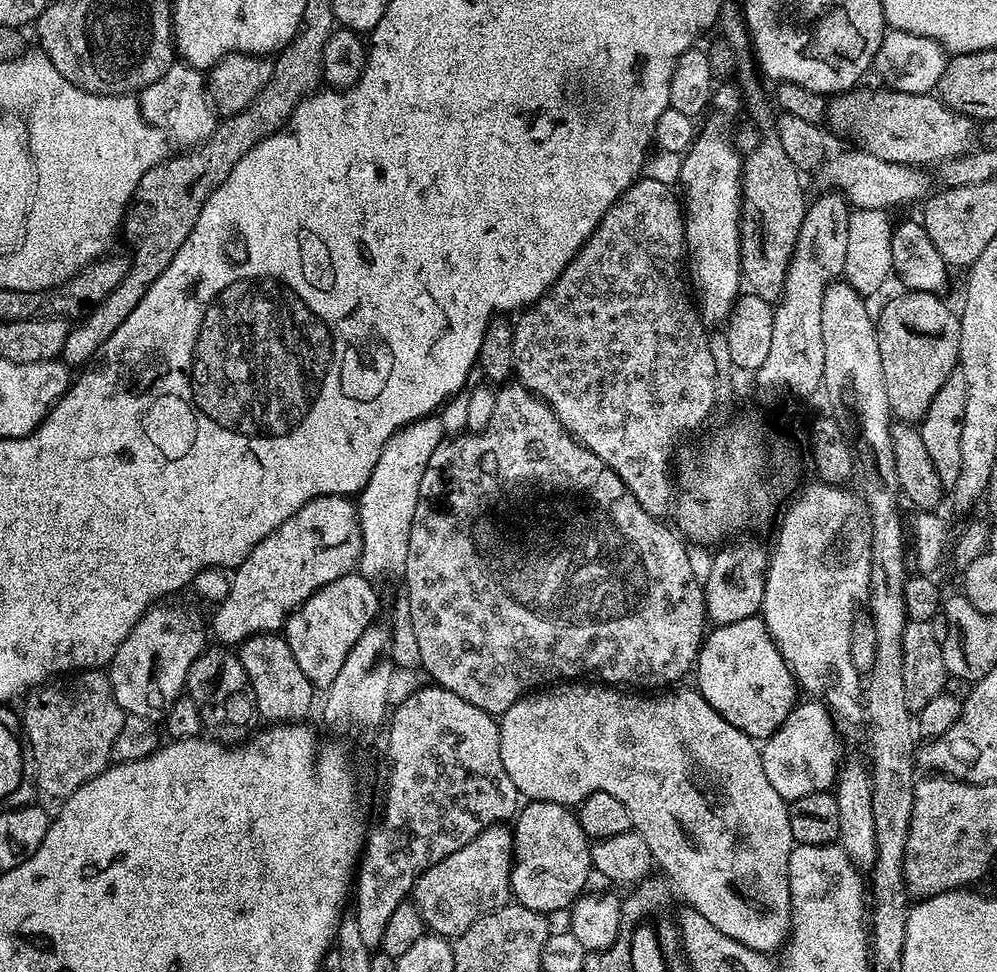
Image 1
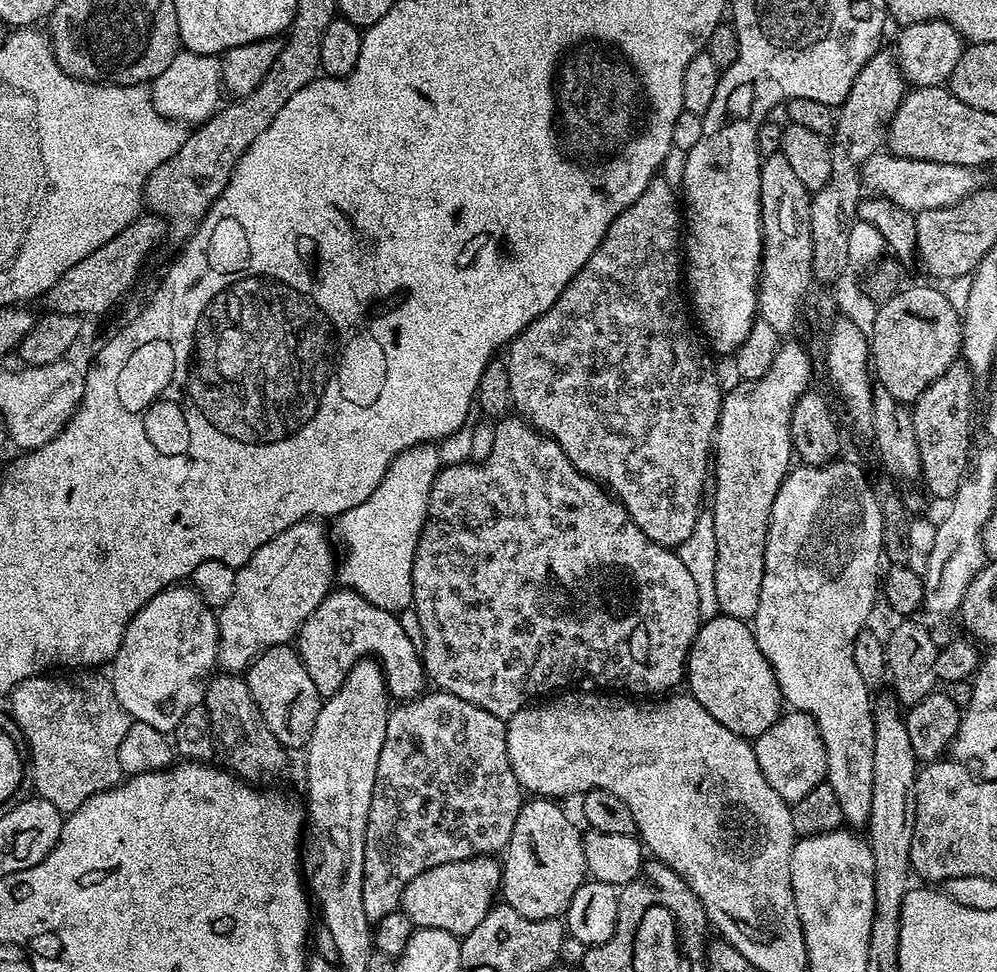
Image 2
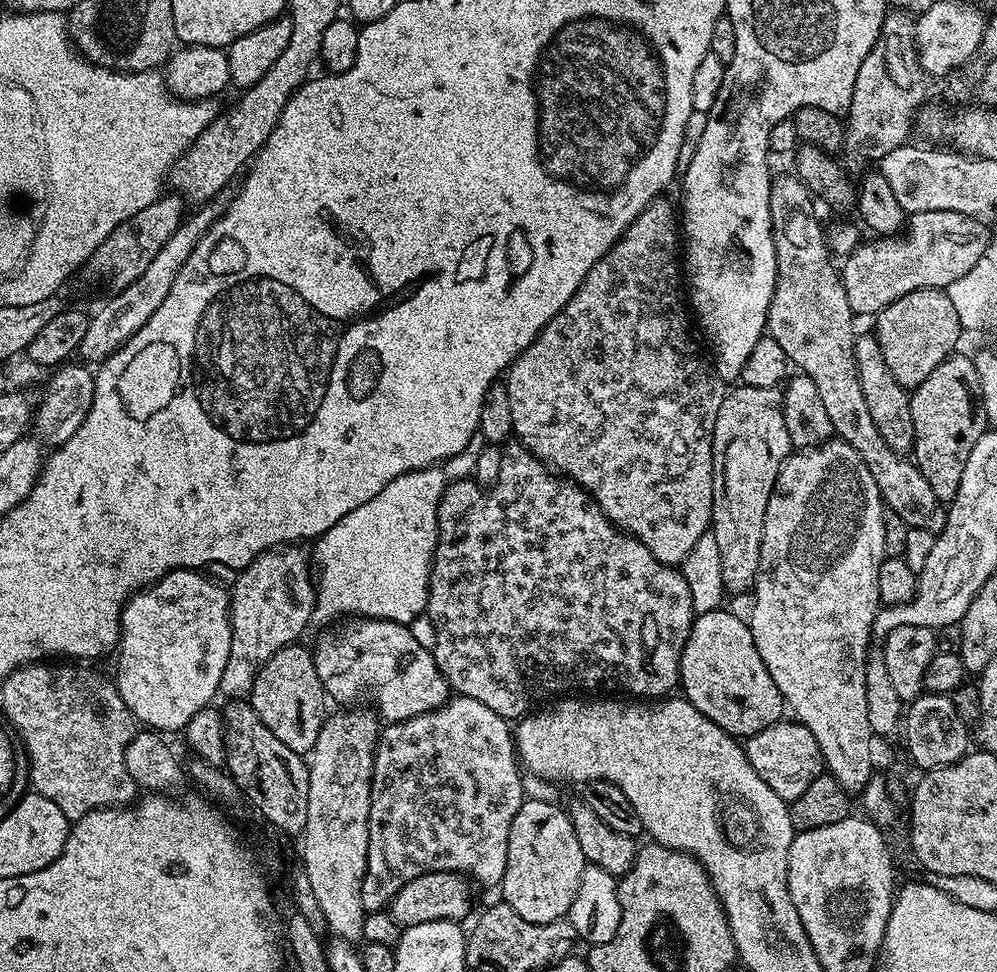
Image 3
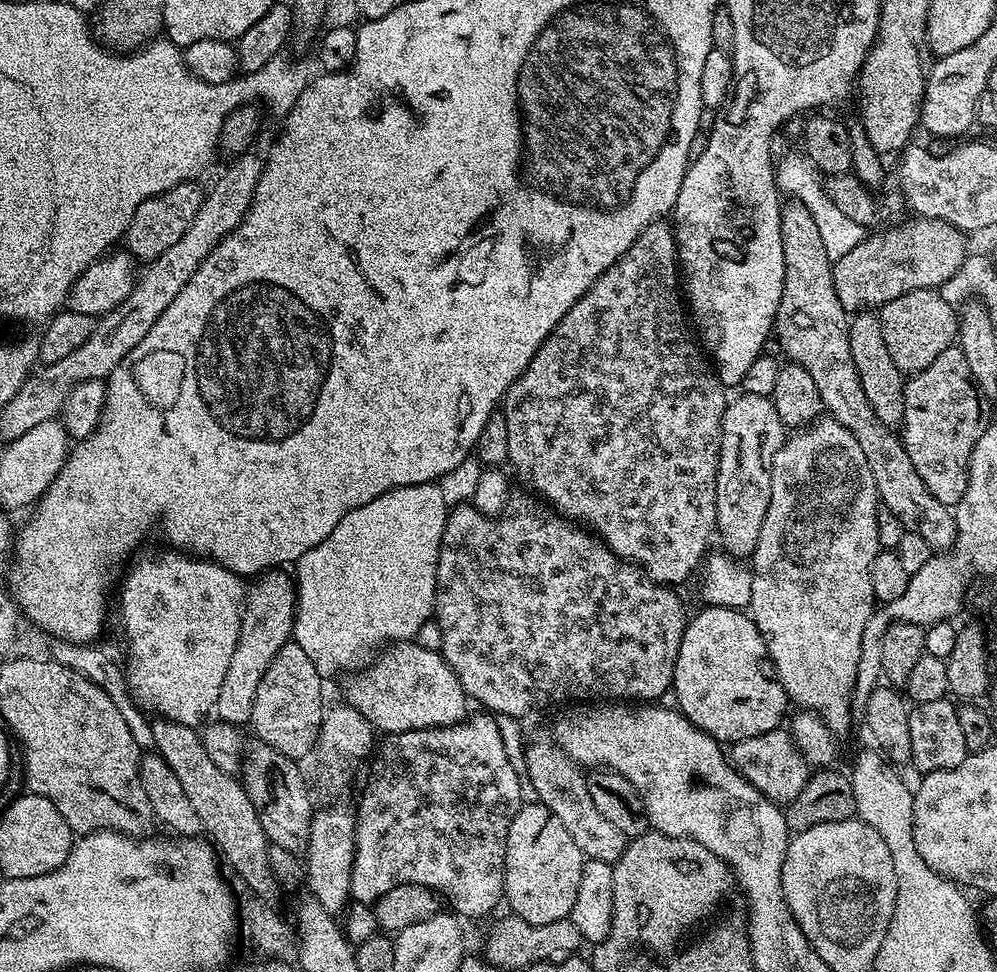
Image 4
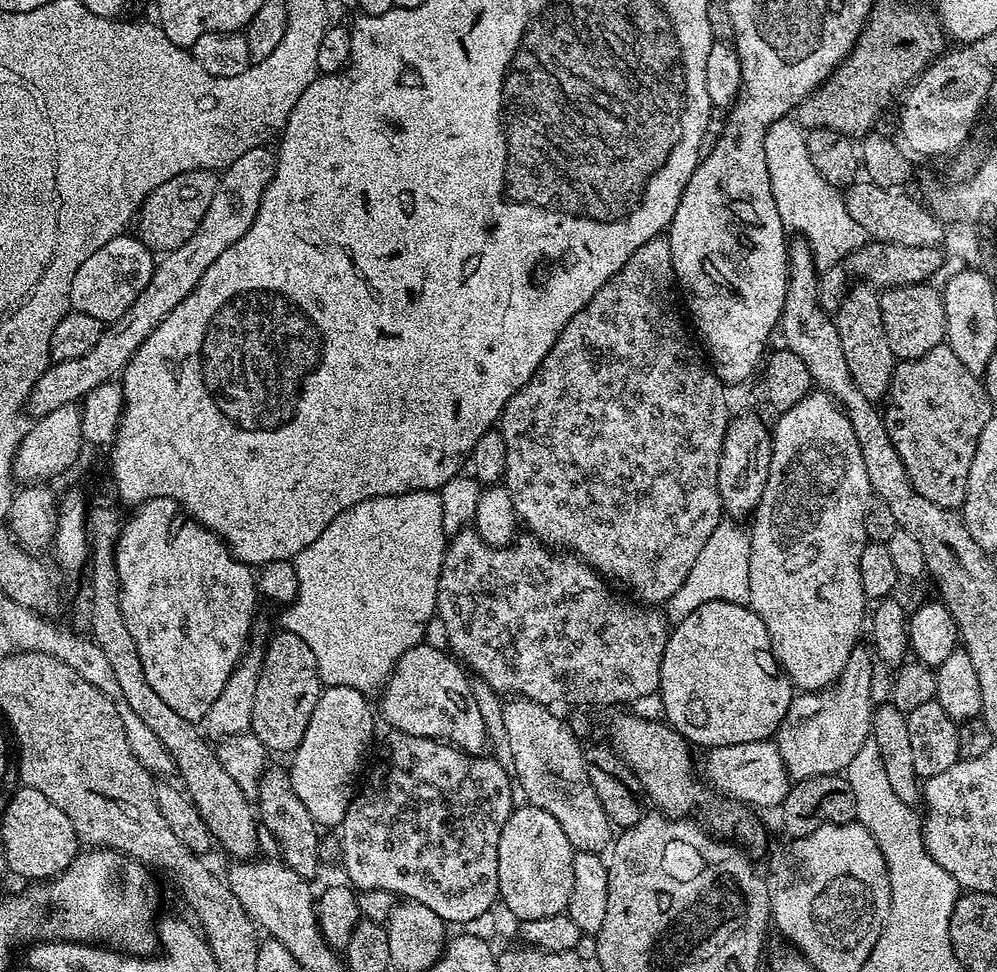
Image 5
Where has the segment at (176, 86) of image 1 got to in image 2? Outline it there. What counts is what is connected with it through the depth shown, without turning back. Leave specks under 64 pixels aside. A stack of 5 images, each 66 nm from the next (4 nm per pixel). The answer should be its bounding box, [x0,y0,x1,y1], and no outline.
[150,50,221,126]

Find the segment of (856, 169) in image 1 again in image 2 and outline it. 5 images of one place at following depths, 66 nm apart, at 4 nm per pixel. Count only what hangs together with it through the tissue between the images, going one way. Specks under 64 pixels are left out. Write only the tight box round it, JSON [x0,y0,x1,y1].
[860,150,981,213]

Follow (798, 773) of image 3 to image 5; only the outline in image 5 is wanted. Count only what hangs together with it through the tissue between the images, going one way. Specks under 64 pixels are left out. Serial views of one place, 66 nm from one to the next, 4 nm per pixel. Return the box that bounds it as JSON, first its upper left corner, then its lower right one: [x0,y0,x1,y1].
[704,739,790,809]

